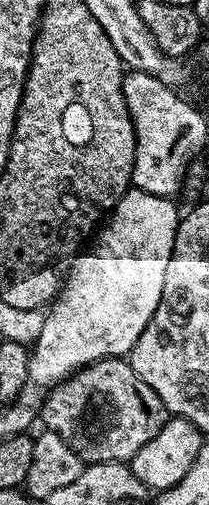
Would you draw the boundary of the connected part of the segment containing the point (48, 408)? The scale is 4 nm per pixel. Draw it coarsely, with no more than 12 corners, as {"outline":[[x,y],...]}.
{"outline":[[118,357],[44,398],[43,428],[89,465],[131,462],[169,419]]}

